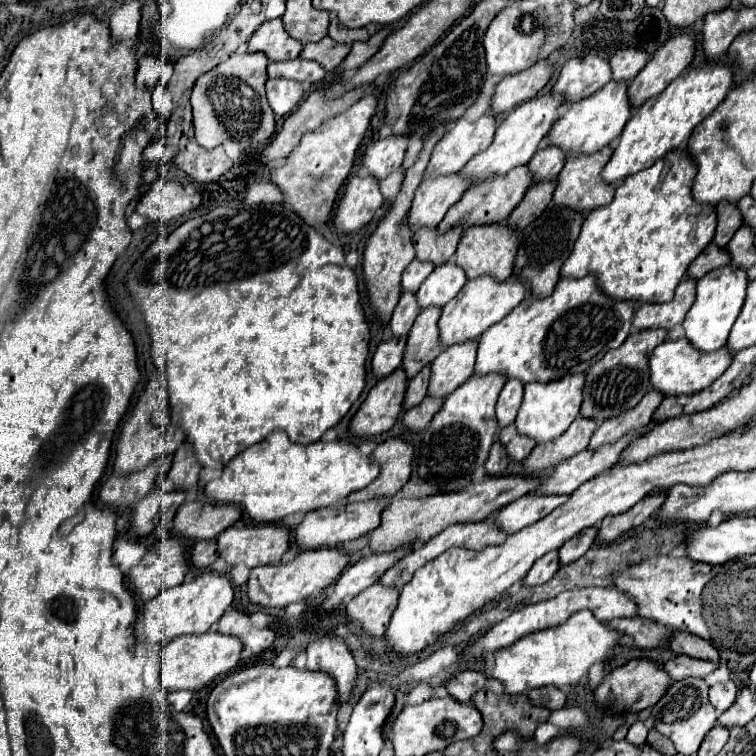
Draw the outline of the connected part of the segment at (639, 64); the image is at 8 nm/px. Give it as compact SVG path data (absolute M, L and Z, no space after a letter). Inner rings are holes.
M624 48L618 50L612 58L610 58L610 68L612 68L612 78L616 82L620 80L632 80L646 64L648 54L636 48Z

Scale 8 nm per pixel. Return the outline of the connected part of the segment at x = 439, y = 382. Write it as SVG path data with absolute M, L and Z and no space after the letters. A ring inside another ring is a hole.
M464 342L452 346L452 350L442 350L432 362L432 376L428 384L430 398L446 398L460 384L472 376L472 366L476 358L476 342Z

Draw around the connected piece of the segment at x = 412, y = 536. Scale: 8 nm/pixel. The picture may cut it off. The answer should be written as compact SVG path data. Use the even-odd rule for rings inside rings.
M500 476L500 478L486 478L480 484L470 484L464 490L450 492L450 494L434 494L424 498L394 498L390 504L382 510L380 526L368 532L364 538L368 538L368 548L374 554L386 552L386 550L400 550L408 546L410 550L420 548L424 542L432 540L436 534L440 534L444 528L460 522L480 522L492 512L496 512L500 506L506 506L508 502L536 490L538 478L524 478L524 476Z

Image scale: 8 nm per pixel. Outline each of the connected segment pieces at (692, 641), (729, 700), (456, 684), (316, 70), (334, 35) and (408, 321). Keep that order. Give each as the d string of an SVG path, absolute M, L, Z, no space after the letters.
M674 632L670 646L676 654L686 654L692 658L700 658L700 660L714 660L718 662L718 650L706 642L704 638L696 638L692 634L684 634L684 632Z
M732 680L710 686L710 702L718 710L718 714L726 712L736 702L736 696L738 696L738 686Z
M464 670L446 682L446 690L450 692L450 696L468 704L468 702L472 702L472 696L488 684L488 680L490 678L484 672Z
M296 58L296 60L284 60L284 62L270 62L268 76L270 78L290 78L296 82L312 82L314 84L326 76L326 70L312 60Z
M332 14L332 18L330 18L330 32L328 32L328 36L332 40L336 40L336 42L342 42L342 44L352 44L356 40L368 40L370 38L366 28L346 28L346 26L342 26L336 14Z
M402 294L392 320L390 320L390 330L394 334L394 338L406 338L412 330L412 324L416 320L416 316L420 314L420 308L416 306L416 296L414 294Z

